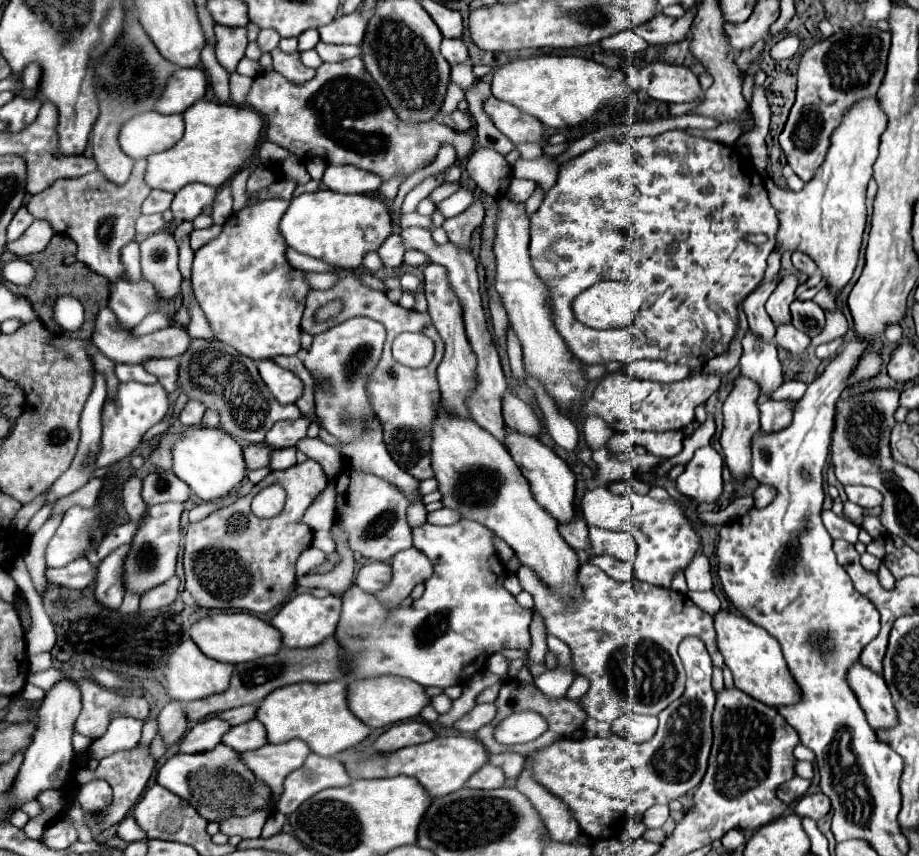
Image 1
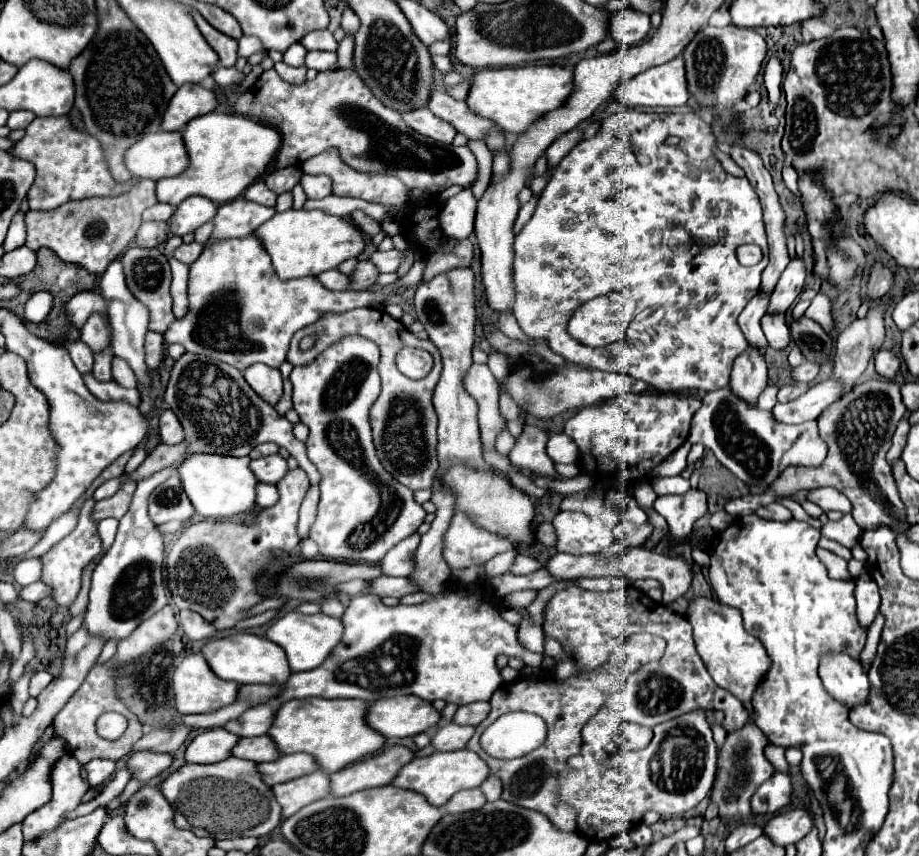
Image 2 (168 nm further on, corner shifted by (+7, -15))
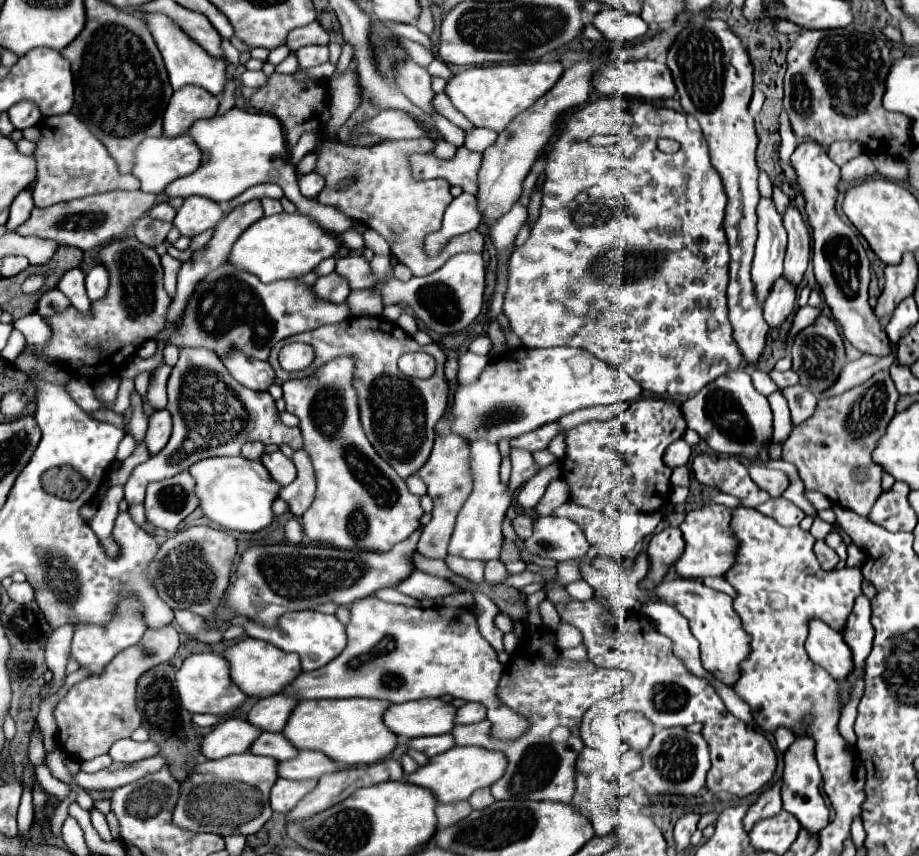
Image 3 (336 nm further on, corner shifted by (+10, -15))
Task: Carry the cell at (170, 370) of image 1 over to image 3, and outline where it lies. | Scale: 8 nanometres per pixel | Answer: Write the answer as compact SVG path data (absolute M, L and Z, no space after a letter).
M94 265L86 275L86 291L92 301L100 301L106 297L110 287L110 273L102 265Z

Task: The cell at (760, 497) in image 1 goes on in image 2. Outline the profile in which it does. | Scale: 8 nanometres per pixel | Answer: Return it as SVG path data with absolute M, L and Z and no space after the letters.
M781 503L765 505L765 507L761 507L757 511L757 515L763 517L763 519L775 519L775 521L789 521L789 519L793 519L793 513L787 507L783 507Z

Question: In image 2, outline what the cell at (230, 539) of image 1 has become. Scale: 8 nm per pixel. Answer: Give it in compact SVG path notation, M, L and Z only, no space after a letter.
M299 467L279 483L279 503L263 509L253 523L201 521L187 527L167 555L167 585L177 609L199 613L217 629L231 629L245 611L261 601L255 593L255 575L273 559L273 551L291 551L299 543L297 511L309 489L309 479Z

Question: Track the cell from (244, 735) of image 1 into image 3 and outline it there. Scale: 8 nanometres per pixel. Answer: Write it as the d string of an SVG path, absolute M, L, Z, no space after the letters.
M262 733L250 745L250 753L272 757L276 761L286 761L286 759L292 759L298 753L298 749L292 747L280 733Z

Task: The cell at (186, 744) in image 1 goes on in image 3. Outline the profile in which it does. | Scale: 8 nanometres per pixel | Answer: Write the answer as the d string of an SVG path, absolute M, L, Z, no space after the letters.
M230 717L218 723L204 739L200 753L206 759L222 759L236 753L246 753L252 741L260 735L256 727L250 727L246 719Z

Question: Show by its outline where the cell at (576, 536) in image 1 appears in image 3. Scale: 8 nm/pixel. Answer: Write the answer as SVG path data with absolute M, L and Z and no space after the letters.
M520 513L520 515L518 515L514 521L512 521L512 527L514 527L514 531L518 533L518 537L520 537L520 539L526 539L528 535L532 535L534 521L536 521L536 517L534 517L534 515Z

